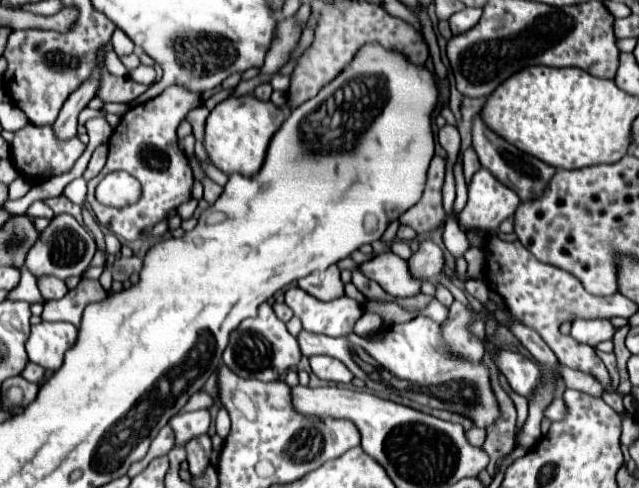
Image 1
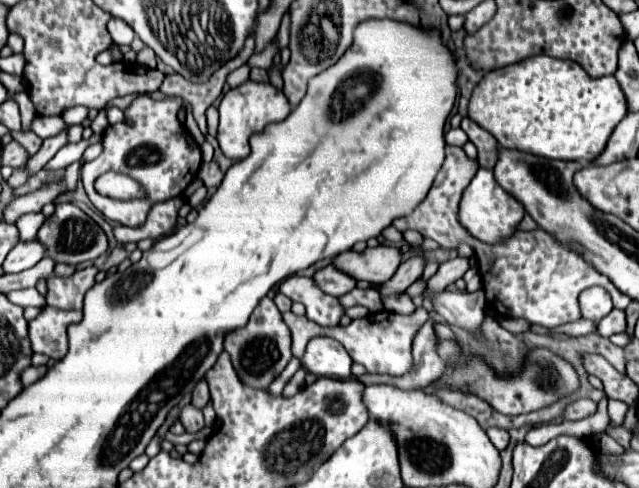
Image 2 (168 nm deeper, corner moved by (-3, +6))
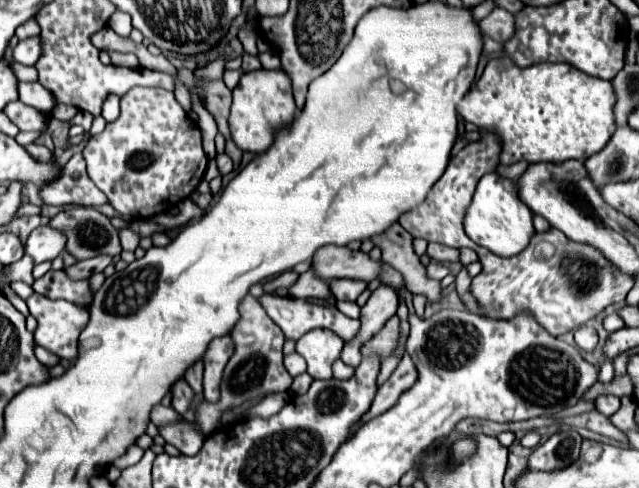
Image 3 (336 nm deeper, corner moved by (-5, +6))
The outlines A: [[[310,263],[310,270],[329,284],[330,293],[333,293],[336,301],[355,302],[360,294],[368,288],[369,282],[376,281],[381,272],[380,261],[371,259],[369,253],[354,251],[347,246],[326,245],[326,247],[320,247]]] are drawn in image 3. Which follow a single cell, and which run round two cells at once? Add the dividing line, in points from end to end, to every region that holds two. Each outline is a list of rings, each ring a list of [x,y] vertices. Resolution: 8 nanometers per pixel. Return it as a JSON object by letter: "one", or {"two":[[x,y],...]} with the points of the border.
{"A":{"two":[[329,283],[332,279],[336,278],[364,279],[368,283]]}}

